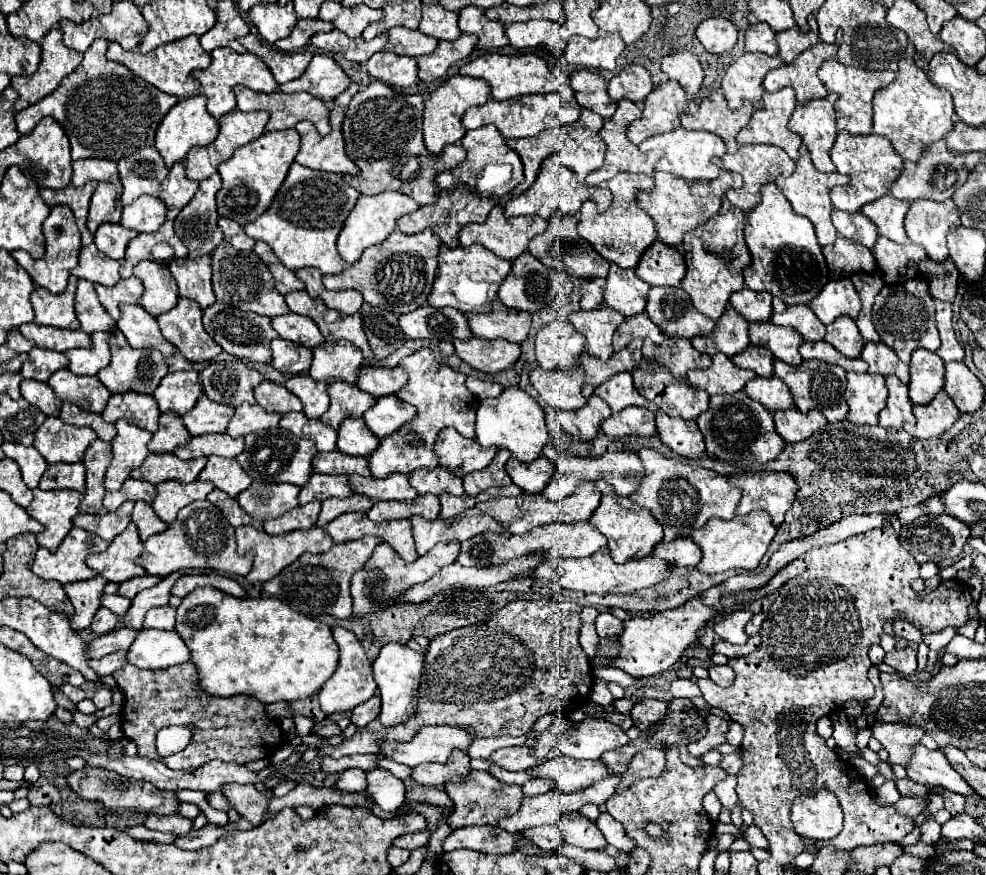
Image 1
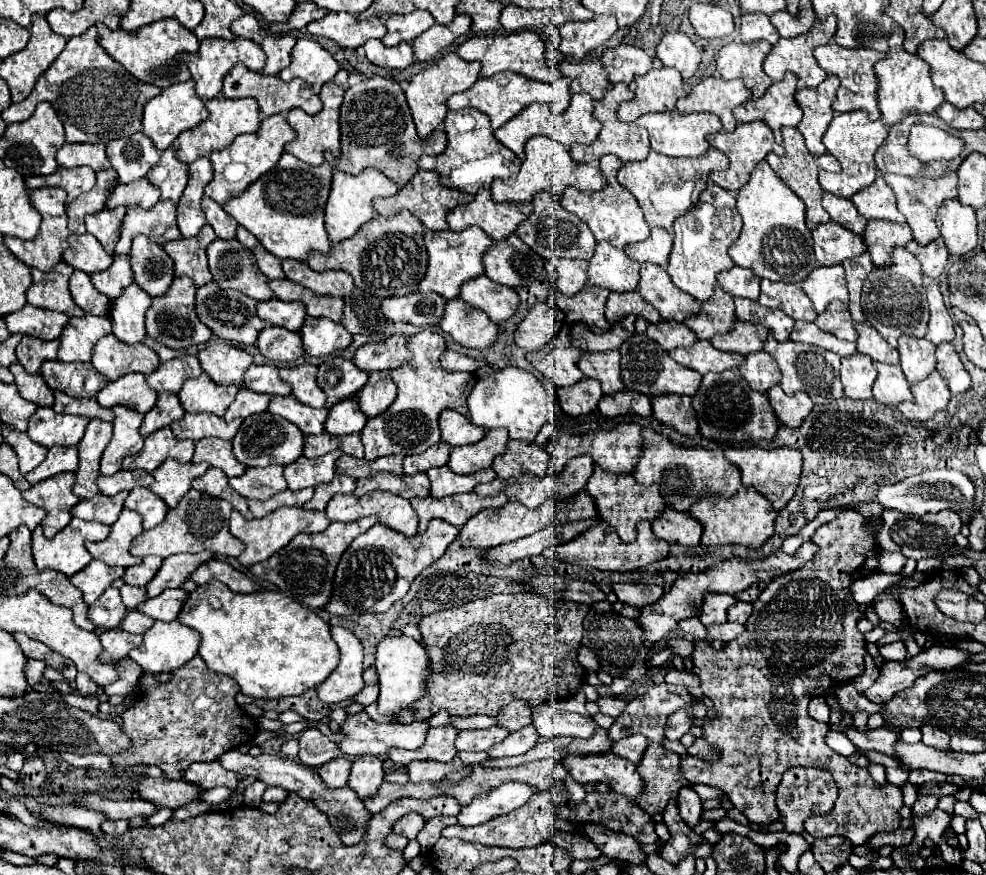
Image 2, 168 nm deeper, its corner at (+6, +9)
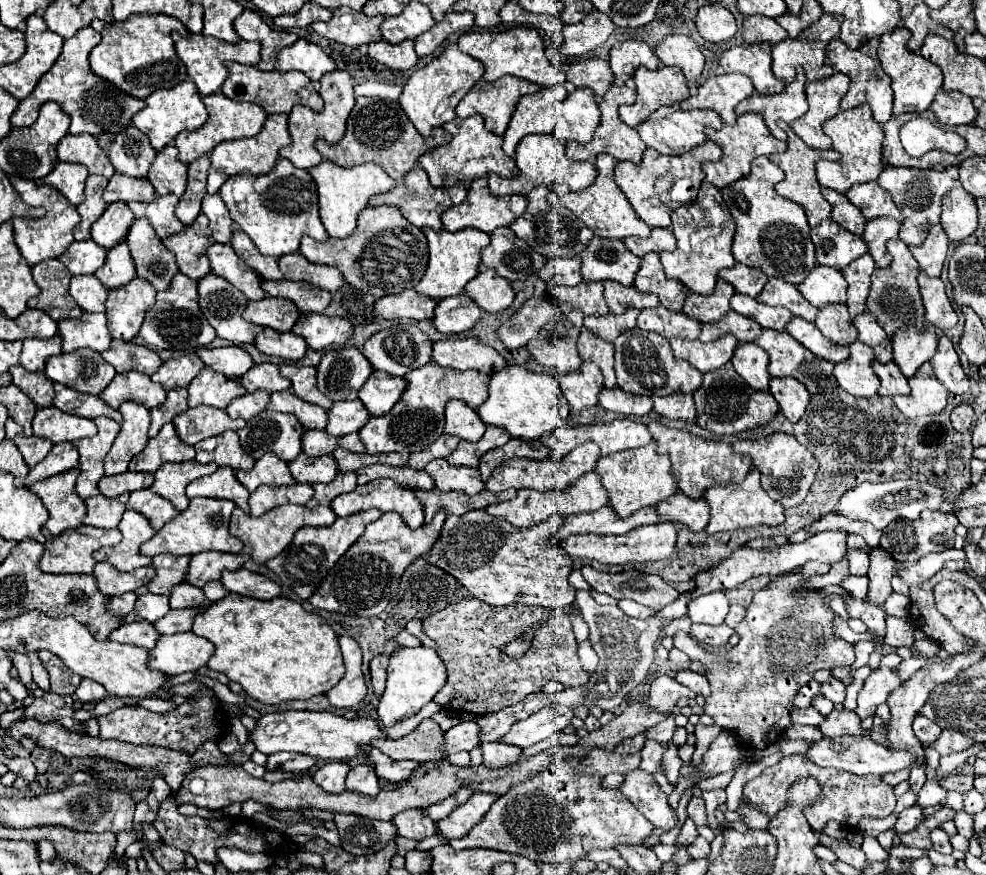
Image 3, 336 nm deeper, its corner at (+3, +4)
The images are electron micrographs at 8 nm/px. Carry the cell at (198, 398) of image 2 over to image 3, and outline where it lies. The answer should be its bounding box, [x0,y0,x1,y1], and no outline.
[189,368,245,410]

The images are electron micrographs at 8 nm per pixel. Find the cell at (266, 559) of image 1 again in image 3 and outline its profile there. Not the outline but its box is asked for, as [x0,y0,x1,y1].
[229,504,335,564]

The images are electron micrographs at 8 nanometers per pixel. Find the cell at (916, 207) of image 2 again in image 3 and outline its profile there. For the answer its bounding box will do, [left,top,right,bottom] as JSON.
[877,166,959,246]

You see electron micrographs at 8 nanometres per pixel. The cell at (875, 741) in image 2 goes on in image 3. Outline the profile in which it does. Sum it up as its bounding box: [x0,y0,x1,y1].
[819,710,871,738]

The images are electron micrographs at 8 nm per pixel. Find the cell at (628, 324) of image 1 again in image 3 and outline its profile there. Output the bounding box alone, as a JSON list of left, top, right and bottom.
[605,282,659,314]

